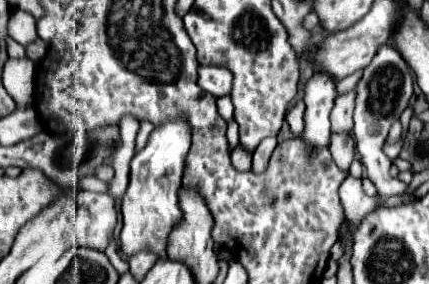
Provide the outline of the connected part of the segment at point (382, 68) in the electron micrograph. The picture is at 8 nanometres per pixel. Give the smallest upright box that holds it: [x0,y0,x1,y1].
[353,45,413,195]

